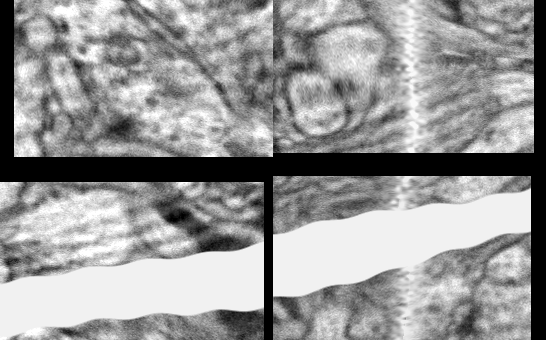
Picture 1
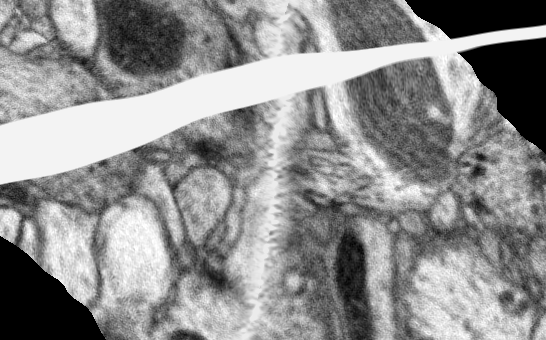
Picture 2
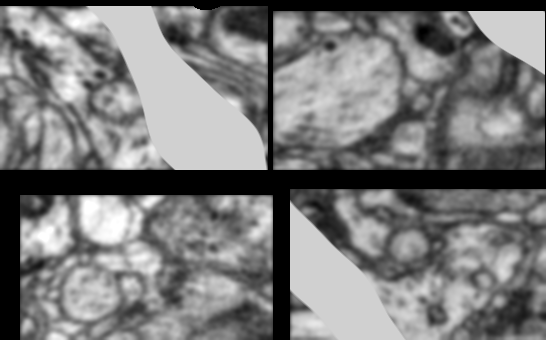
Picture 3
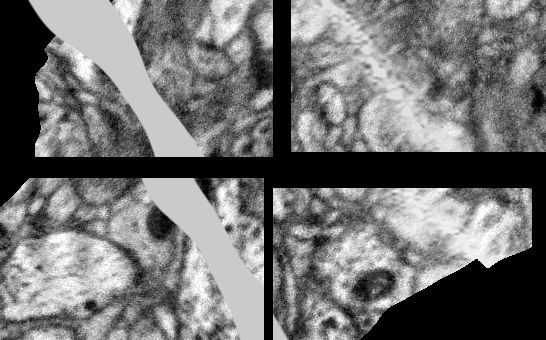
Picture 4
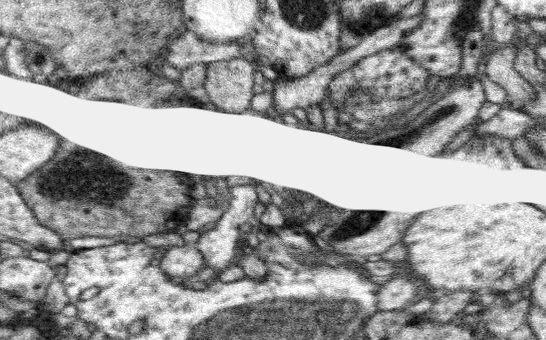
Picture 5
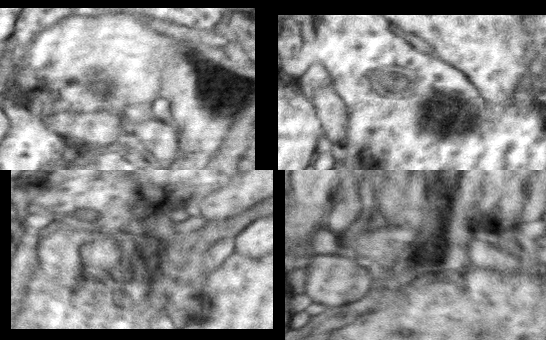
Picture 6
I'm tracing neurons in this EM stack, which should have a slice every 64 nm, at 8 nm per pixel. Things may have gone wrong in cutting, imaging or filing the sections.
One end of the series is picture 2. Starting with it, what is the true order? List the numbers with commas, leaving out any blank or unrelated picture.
2, 5, 3, 4, 1, 6

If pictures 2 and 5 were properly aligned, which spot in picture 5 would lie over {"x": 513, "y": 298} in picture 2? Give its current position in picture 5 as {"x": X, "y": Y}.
{"x": 504, "y": 274}

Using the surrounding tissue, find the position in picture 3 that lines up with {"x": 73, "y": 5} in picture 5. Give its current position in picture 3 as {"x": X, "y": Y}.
{"x": 236, "y": 204}

